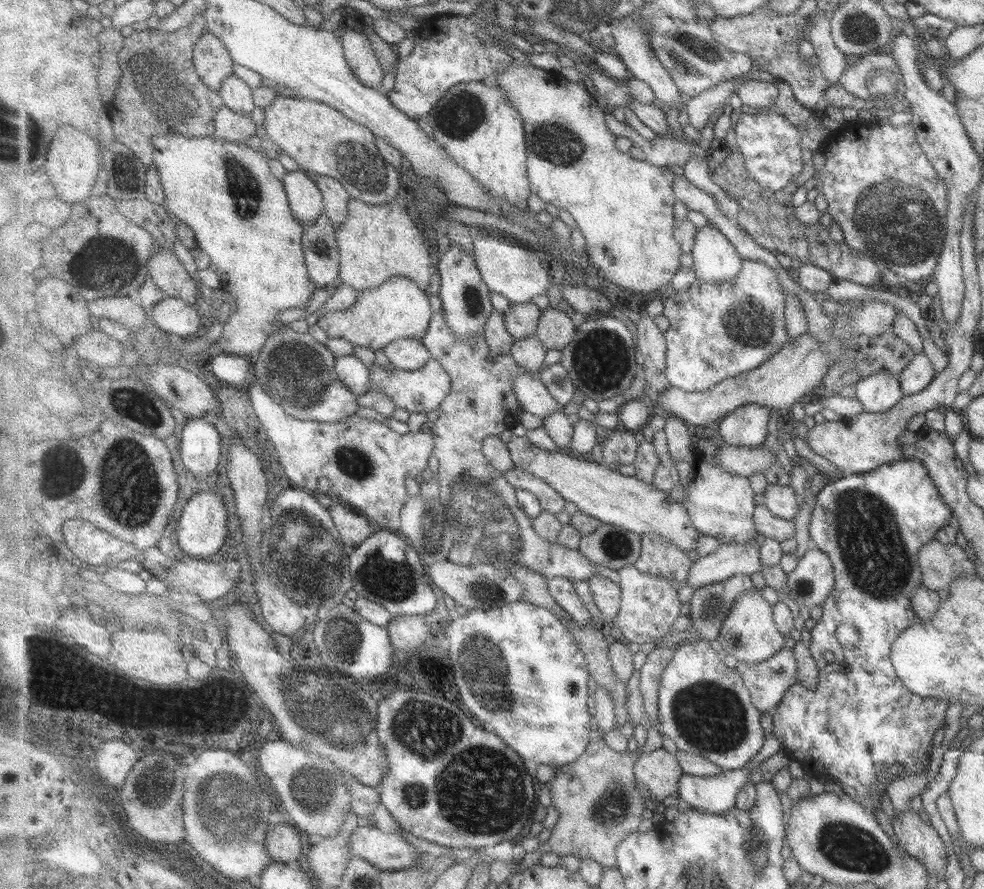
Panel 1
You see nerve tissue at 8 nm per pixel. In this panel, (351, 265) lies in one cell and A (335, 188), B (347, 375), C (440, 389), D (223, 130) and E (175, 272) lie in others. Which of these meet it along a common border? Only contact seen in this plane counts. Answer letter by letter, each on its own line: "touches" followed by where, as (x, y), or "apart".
A: touches (349, 212)
B: apart
C: apart
D: apart
E: apart

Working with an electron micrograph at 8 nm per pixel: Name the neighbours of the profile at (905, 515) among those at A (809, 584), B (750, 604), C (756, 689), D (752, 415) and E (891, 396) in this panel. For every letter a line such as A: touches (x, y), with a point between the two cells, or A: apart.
A: touches (832, 568)
B: apart
C: touches (783, 696)
D: apart
E: apart

